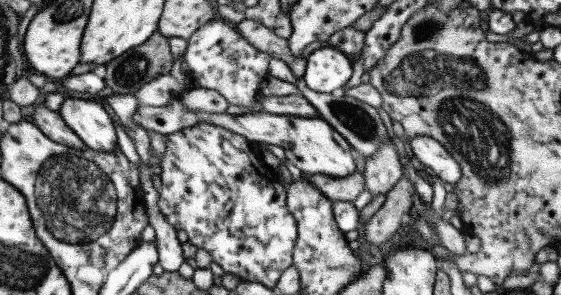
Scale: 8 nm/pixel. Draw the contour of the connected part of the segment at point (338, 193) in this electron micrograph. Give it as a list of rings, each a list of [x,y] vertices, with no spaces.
[[[354,171],[347,177],[329,177],[306,174],[307,181],[318,189],[329,201],[352,202],[361,190],[365,190],[364,177]]]

